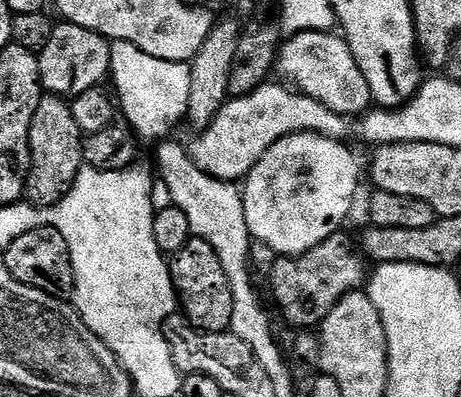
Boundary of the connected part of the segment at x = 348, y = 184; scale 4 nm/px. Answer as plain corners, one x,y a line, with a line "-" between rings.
295,132
284,136
275,146
259,158
256,166
249,171
243,181
245,197
245,217
250,237
266,244
278,257
300,256
301,253
319,246
328,236
342,227
341,223
349,216
353,208
353,195
357,192
357,183
363,180
363,168
357,165
348,143
332,140
314,132

